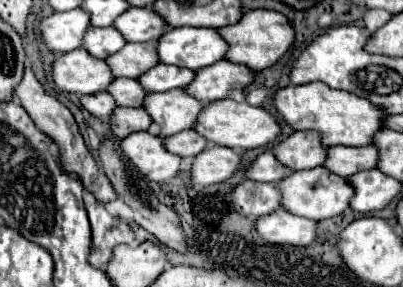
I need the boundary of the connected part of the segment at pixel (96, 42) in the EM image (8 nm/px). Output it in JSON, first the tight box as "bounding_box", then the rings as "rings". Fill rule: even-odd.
{"bounding_box":[82,26,126,58],"rings":[[[114,26],[88,28],[82,38],[82,48],[88,50],[88,54],[92,54],[94,58],[108,58],[110,54],[118,52],[124,44],[126,40],[122,40],[122,36],[118,34],[118,30],[114,30]]]}

